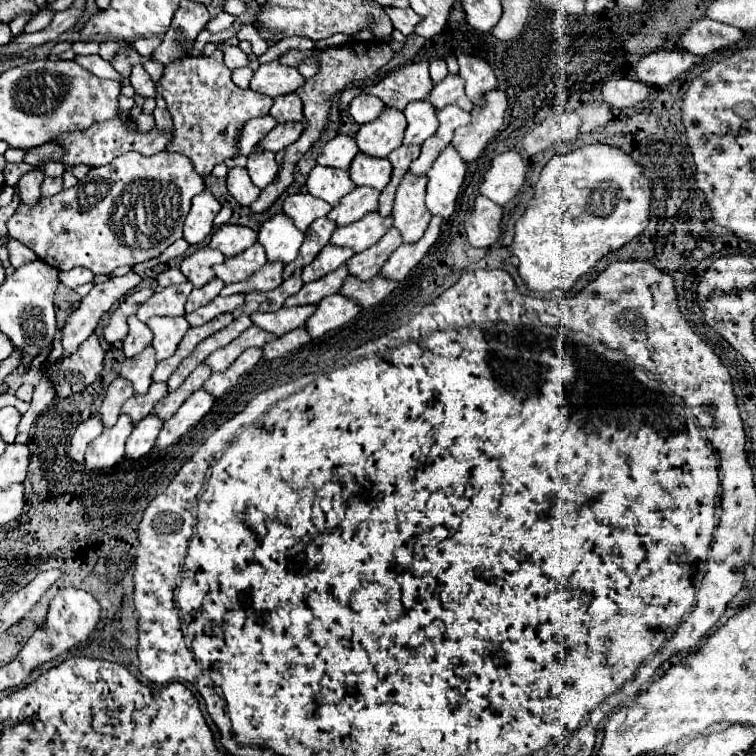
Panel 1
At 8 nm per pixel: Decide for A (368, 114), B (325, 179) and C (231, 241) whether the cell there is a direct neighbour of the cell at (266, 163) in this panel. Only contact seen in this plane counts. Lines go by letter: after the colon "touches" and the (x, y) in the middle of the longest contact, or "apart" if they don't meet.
A: apart
B: apart
C: apart

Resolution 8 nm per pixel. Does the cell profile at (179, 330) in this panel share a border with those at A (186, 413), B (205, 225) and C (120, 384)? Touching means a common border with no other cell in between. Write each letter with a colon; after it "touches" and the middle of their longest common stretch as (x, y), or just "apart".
A: apart
B: apart
C: apart

